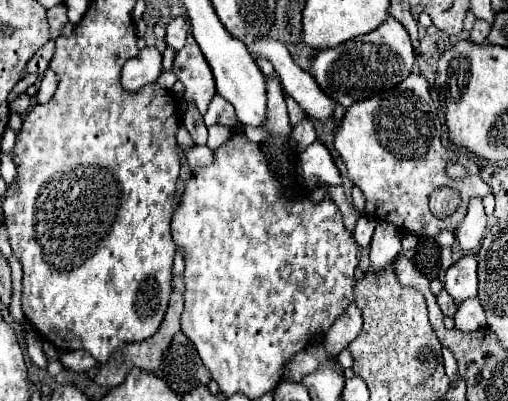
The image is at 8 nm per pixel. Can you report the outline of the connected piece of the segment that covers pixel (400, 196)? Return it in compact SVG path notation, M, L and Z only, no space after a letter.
M409 74L397 88L359 100L345 110L335 130L333 144L347 166L349 180L363 190L369 216L387 220L417 236L435 236L443 228L455 230L465 216L465 208L457 208L457 212L445 220L435 218L427 206L429 194L435 188L451 186L463 192L463 204L473 196L485 198L491 192L489 184L479 180L475 170L471 170L469 178L463 182L445 176L445 164L461 156L441 144L441 134L443 126L437 106L421 74Z

